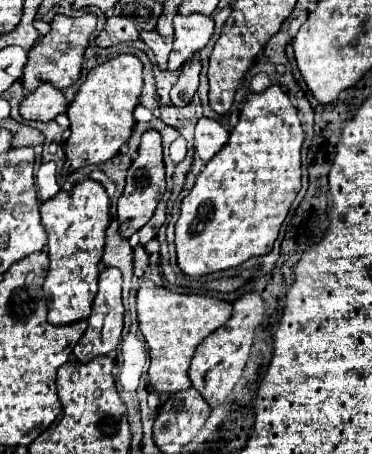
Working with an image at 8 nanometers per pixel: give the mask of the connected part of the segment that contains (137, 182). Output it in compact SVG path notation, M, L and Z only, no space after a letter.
M145 131L141 137L141 145L137 151L137 157L133 159L129 171L127 171L127 181L125 181L125 191L119 197L119 233L121 237L129 239L135 231L139 231L147 221L153 217L157 199L165 193L167 183L165 183L165 165L163 165L163 149L161 149L161 135L157 131Z

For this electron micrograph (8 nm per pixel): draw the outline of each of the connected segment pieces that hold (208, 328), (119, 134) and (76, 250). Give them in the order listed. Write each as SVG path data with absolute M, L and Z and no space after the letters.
M143 281L137 293L137 315L139 329L149 345L149 381L161 393L177 393L181 389L189 389L191 381L187 369L191 365L191 357L195 347L211 335L215 329L225 325L231 317L231 303L221 301L211 295L185 295L173 293L165 287L157 287L153 281Z
M117 55L97 67L93 67L69 105L67 117L71 121L71 135L65 141L65 173L73 173L85 165L99 165L115 157L129 141L135 117L133 111L139 105L143 89L143 65L135 55Z
M95 179L77 183L71 191L59 191L53 199L41 205L41 219L49 235L49 271L43 283L43 293L53 325L71 325L83 321L91 313L97 295L99 263L105 247L105 229L109 227L109 197L105 187Z

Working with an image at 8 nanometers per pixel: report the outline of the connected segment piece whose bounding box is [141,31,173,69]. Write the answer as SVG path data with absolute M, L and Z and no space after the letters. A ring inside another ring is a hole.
M141 31L141 39L149 45L149 49L155 53L157 65L161 69L167 69L167 57L171 53L171 45L173 45L173 37L163 37L157 31Z

